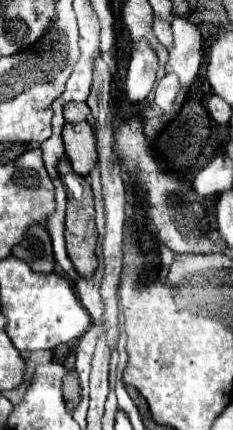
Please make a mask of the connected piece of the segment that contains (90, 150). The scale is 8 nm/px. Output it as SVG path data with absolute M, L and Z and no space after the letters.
M67 123L63 127L63 143L65 155L73 167L73 171L81 177L87 177L91 169L97 165L97 147L95 147L95 133L89 123Z

